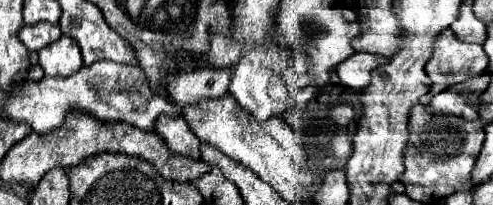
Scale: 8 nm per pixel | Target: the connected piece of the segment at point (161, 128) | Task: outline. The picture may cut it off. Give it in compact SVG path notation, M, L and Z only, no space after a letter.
M161 114L157 116L155 130L175 154L189 156L189 158L201 158L201 152L199 152L201 142L195 136L195 132L185 124L183 118Z

